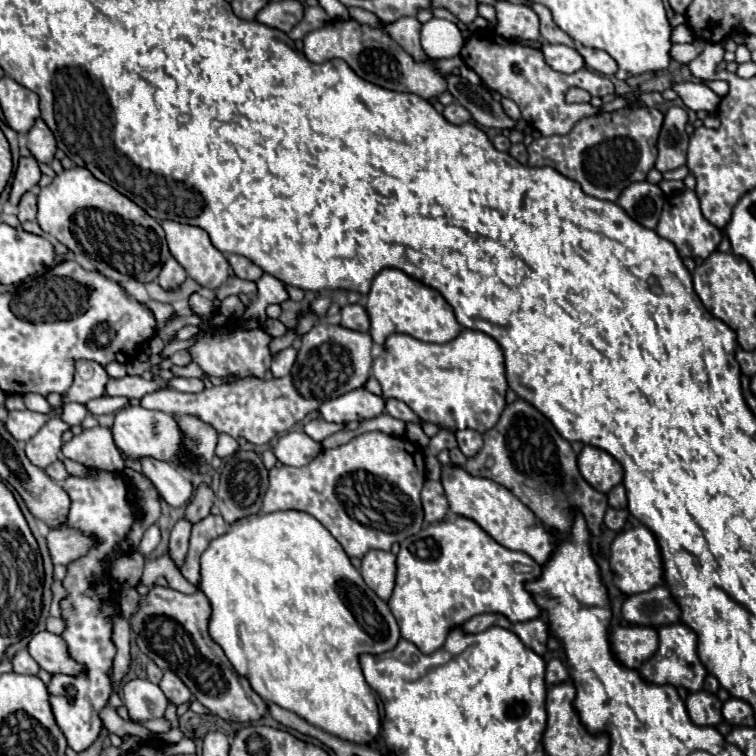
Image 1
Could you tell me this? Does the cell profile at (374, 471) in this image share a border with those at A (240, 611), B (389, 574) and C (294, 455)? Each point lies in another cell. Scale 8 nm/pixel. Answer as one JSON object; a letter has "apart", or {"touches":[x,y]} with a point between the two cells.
{"A":{"touches":[317,521]},"B":{"touches":[375,549]},"C":{"touches":[305,464]}}

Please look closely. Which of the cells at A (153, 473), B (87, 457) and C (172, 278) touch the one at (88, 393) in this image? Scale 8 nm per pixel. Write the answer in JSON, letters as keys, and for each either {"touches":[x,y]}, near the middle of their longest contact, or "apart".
{"A":"apart","B":"apart","C":"apart"}

